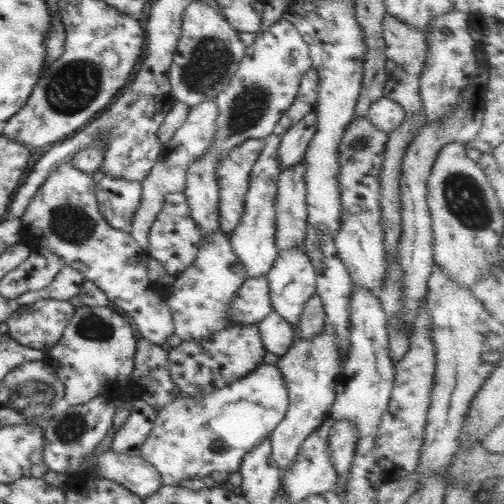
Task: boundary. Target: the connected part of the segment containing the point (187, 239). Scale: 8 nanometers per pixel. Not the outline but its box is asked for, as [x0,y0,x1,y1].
[147,192,202,276]

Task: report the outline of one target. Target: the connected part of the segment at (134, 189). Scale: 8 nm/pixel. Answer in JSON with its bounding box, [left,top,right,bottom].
[95,175,142,233]

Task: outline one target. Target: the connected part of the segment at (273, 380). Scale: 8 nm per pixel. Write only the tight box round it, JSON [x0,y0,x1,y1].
[140,362,289,485]

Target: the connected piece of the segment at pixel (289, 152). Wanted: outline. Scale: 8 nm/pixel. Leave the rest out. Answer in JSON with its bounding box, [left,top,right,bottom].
[278,109,316,170]

